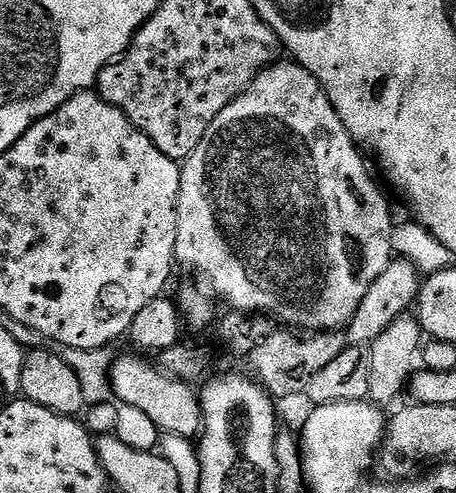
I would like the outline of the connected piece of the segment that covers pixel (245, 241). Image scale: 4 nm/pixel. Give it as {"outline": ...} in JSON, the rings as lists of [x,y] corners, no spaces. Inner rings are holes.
{"outline":[[[289,59],[278,60],[276,65],[271,65],[269,68],[261,70],[233,102],[227,107],[223,107],[223,111],[219,111],[219,115],[215,119],[215,123],[211,123],[211,127],[207,131],[203,143],[199,143],[199,147],[195,147],[195,151],[181,165],[181,190],[179,191],[179,203],[177,204],[177,238],[175,239],[176,260],[180,262],[180,264],[182,261],[189,269],[197,269],[198,275],[205,280],[206,287],[209,288],[219,300],[226,301],[231,308],[238,309],[241,313],[266,313],[264,315],[266,318],[276,319],[280,324],[294,331],[304,331],[309,335],[344,330],[352,318],[355,317],[356,312],[359,311],[360,304],[368,292],[371,291],[372,284],[383,275],[388,265],[391,264],[395,258],[393,252],[395,220],[393,221],[392,215],[389,214],[389,205],[385,202],[385,197],[381,194],[380,187],[373,182],[373,177],[369,174],[369,169],[365,166],[365,161],[361,158],[360,152],[362,153],[362,150],[347,131],[347,127],[343,127],[343,119],[339,119],[339,115],[335,111],[331,99],[325,94],[325,88],[322,87],[303,66]]]}

